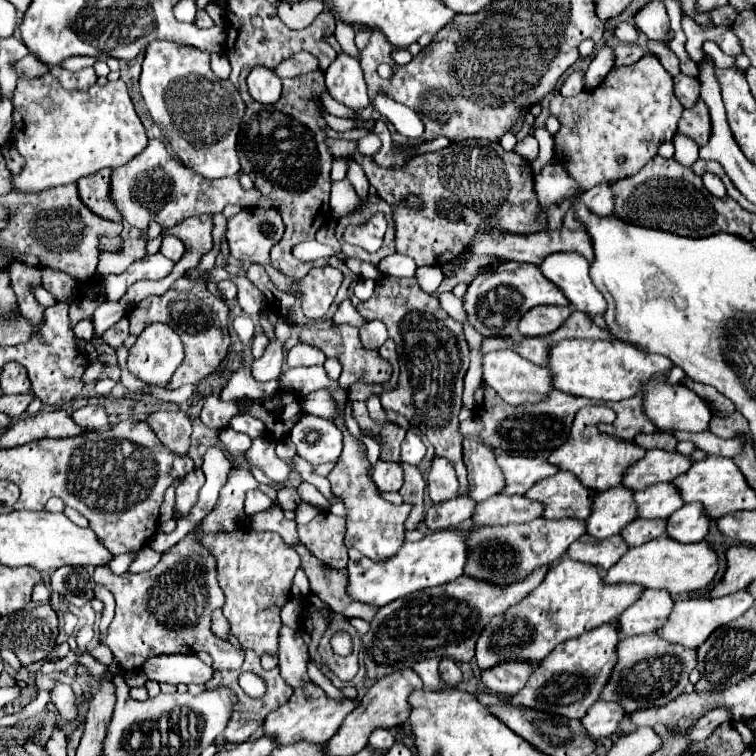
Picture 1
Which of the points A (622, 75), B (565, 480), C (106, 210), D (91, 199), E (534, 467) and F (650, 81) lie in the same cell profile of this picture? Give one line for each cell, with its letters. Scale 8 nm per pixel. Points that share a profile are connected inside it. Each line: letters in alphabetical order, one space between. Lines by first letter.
A F
B
C D
E

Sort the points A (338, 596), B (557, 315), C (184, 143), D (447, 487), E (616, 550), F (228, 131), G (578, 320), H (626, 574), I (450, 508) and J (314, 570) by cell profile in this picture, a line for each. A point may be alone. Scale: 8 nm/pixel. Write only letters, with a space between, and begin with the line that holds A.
A J
B
C F
D
E
G
H
I

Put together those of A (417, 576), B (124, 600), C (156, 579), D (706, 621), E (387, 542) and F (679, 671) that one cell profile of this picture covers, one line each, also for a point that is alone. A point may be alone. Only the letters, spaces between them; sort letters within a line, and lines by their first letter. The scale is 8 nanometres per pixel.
A
B C
D
E
F

